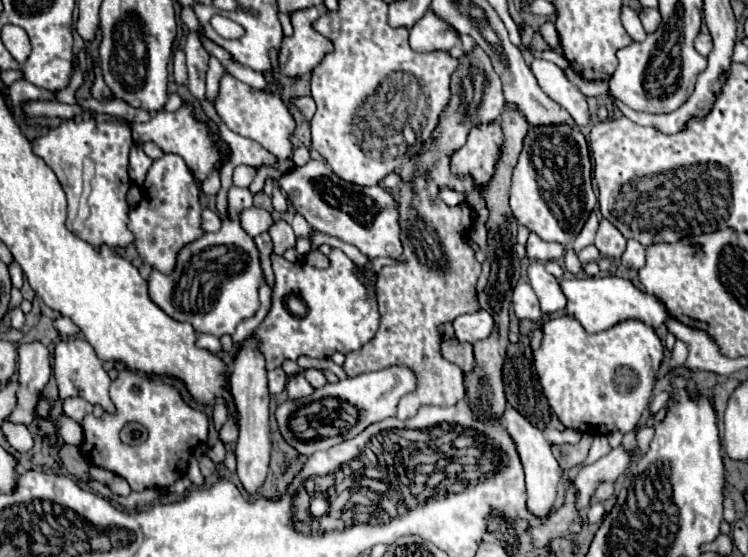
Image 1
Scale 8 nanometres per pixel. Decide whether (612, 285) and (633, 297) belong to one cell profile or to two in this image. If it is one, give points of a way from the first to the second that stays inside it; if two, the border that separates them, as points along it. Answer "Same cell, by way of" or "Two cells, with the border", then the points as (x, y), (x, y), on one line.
Same cell, by way of (621, 294)

